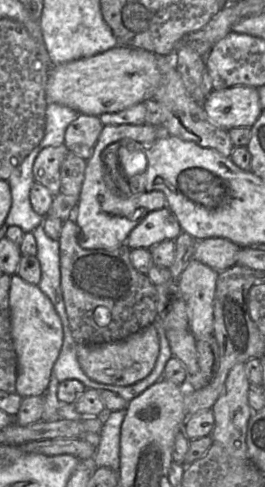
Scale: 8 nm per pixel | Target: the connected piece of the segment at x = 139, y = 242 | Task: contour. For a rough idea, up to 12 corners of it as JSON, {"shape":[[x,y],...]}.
{"shape":[[167,207],[148,213],[126,239],[130,249],[183,232]]}

